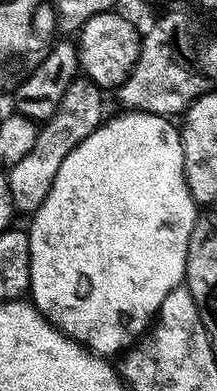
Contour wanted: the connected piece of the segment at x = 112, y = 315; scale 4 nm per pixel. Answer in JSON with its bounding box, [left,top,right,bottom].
[27,110,197,357]

